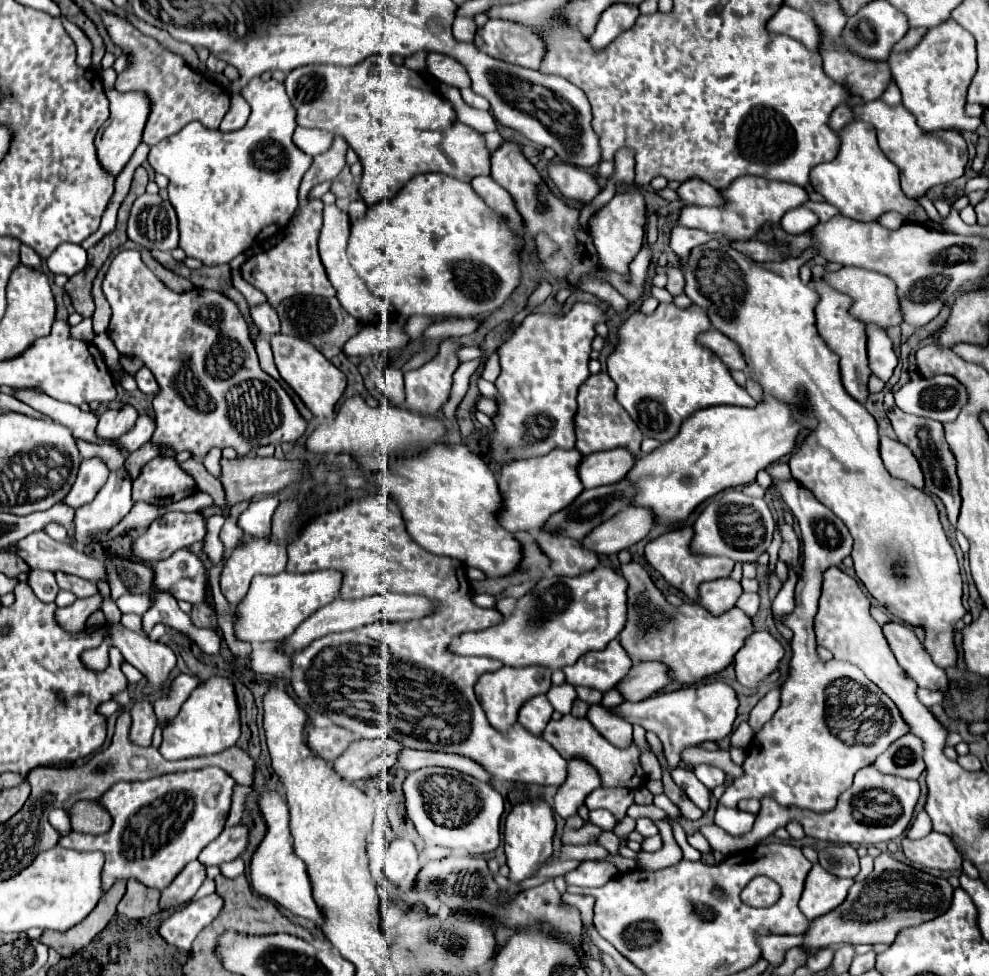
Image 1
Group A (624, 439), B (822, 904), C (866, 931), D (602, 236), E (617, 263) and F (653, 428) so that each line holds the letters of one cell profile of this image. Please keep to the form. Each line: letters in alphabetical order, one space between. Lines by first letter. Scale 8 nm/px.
A
B
C
D E
F

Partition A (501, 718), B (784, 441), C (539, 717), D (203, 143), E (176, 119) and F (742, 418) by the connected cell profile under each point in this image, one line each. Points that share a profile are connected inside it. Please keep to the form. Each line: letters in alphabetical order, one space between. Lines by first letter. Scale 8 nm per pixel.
A
B F
C
D
E

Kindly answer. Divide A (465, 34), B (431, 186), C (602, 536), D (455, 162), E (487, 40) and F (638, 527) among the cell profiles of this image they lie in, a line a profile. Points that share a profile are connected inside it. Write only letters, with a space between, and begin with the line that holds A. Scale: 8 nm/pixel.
A
B
C F
D
E

